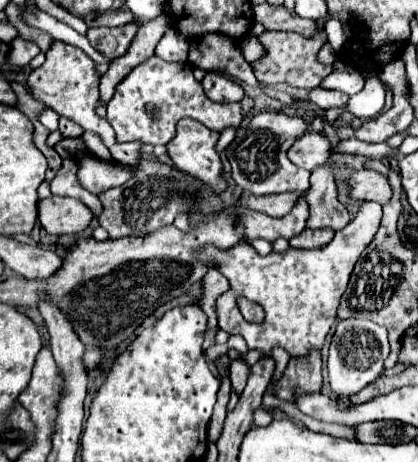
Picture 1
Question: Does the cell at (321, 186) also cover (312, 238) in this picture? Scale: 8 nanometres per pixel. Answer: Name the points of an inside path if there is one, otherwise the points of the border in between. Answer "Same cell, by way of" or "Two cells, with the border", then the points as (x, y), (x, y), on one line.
Two cells, with the border (306, 228), (323, 229), (329, 227), (330, 229), (335, 230)

